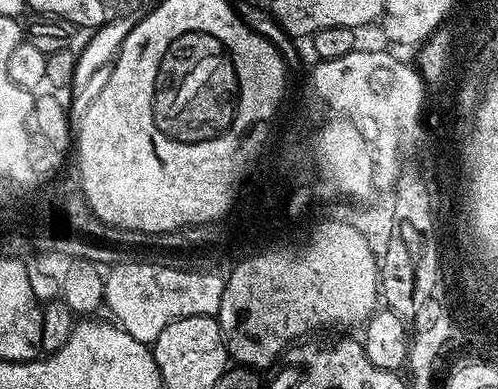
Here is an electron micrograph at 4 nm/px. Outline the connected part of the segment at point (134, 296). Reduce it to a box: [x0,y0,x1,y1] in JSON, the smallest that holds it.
[104,262,225,344]

